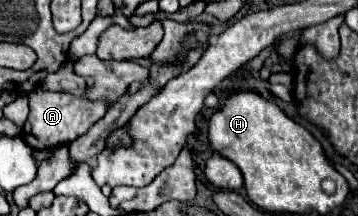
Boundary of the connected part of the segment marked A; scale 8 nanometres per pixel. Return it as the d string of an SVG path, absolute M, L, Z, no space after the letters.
M33 90L29 94L29 118L23 126L23 140L37 150L43 148L57 148L61 144L67 144L79 136L83 136L103 114L105 114L107 102L91 102L87 98L77 98L63 92L43 92Z

